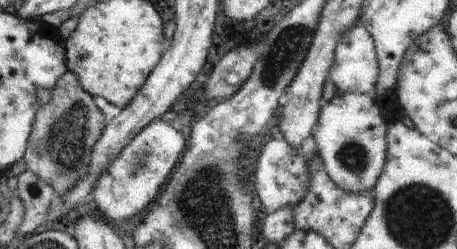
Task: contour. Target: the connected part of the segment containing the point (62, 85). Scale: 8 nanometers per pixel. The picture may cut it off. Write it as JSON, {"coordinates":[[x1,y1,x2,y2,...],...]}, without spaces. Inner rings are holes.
{"coordinates":[[70,70,56,81,51,99,37,112,23,158,27,171,36,173,52,185,56,199,68,193,88,173,94,144,102,135,104,114,92,96,80,87,78,77]]}

